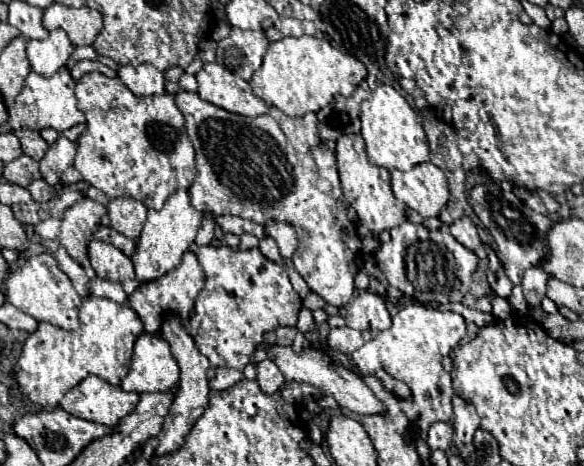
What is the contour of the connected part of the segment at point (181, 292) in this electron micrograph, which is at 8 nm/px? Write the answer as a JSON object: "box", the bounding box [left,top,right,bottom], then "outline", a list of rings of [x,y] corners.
{"box":[129,251,205,335],"outline":[[[187,251],[183,255],[183,263],[179,267],[175,267],[173,271],[165,273],[163,277],[159,279],[153,279],[153,281],[145,281],[141,283],[129,297],[131,301],[131,307],[137,311],[137,315],[141,317],[143,325],[145,325],[145,333],[149,335],[157,335],[159,329],[161,329],[161,323],[163,323],[163,315],[161,313],[167,313],[167,311],[173,311],[177,313],[183,321],[189,321],[191,313],[193,313],[193,305],[195,305],[195,299],[199,295],[199,291],[203,289],[203,283],[205,283],[205,275],[203,275],[203,269],[195,257],[193,251]]]}

